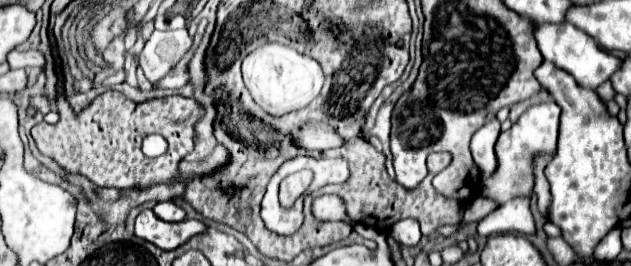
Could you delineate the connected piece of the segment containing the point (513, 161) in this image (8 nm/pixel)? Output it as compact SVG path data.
M550 100L540 106L528 108L518 122L512 124L510 130L502 132L498 138L496 146L496 156L498 156L498 170L492 178L482 180L482 194L496 200L500 206L510 202L516 196L530 196L534 178L532 178L532 166L530 166L530 156L538 150L542 152L556 152L556 140L558 140L558 120L560 120L560 106Z

